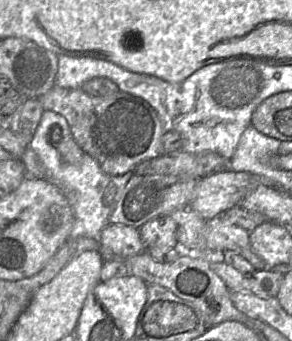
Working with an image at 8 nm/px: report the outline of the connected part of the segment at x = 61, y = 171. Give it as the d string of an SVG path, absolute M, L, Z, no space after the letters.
M44 110L28 147L38 156L46 171L47 180L56 184L63 191L72 207L75 221L70 233L70 240L80 237L90 237L100 242L102 230L109 224L109 216L133 172L129 171L118 176L106 174L101 169L97 160L85 152L79 165L64 163L56 148L59 137L55 138L53 136L61 132L60 126L71 131L64 116L51 110Z

